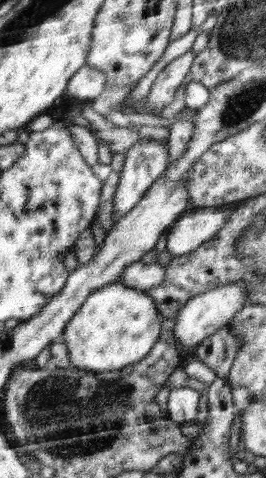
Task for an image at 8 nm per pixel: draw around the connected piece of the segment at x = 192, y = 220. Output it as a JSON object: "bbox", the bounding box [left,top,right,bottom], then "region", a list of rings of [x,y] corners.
{"bbox":[166,204,235,256],"region":[[[235,204],[228,207],[191,209],[185,211],[169,227],[166,250],[179,256],[195,251],[204,241],[211,239],[228,220]]]}

